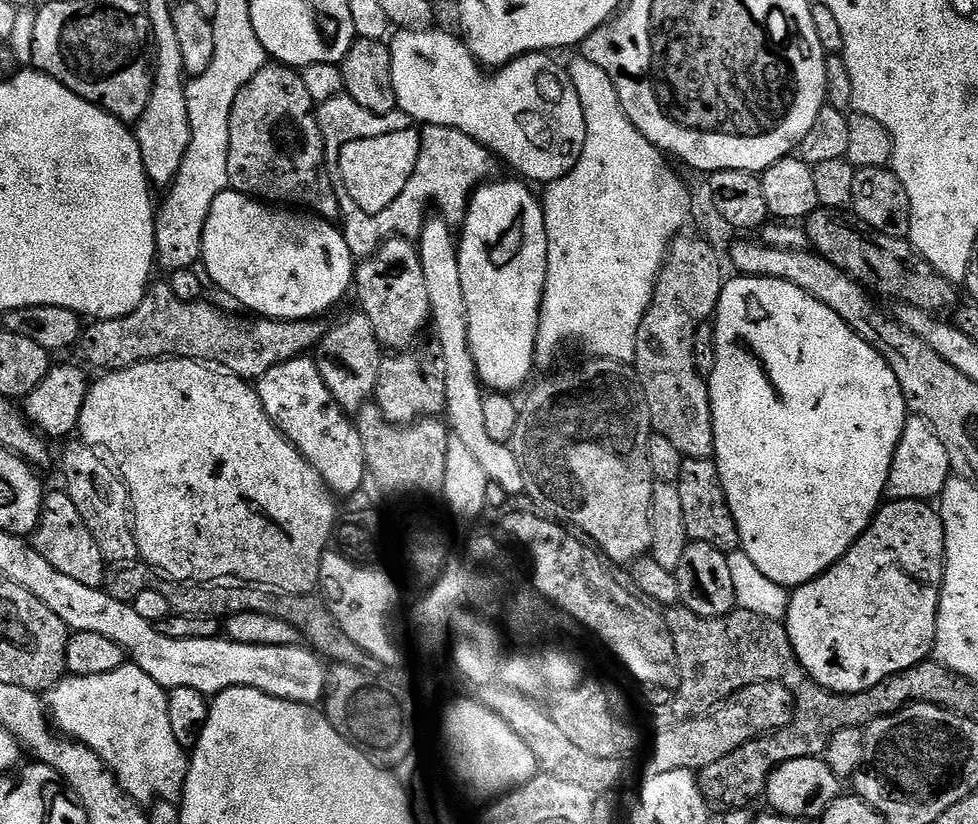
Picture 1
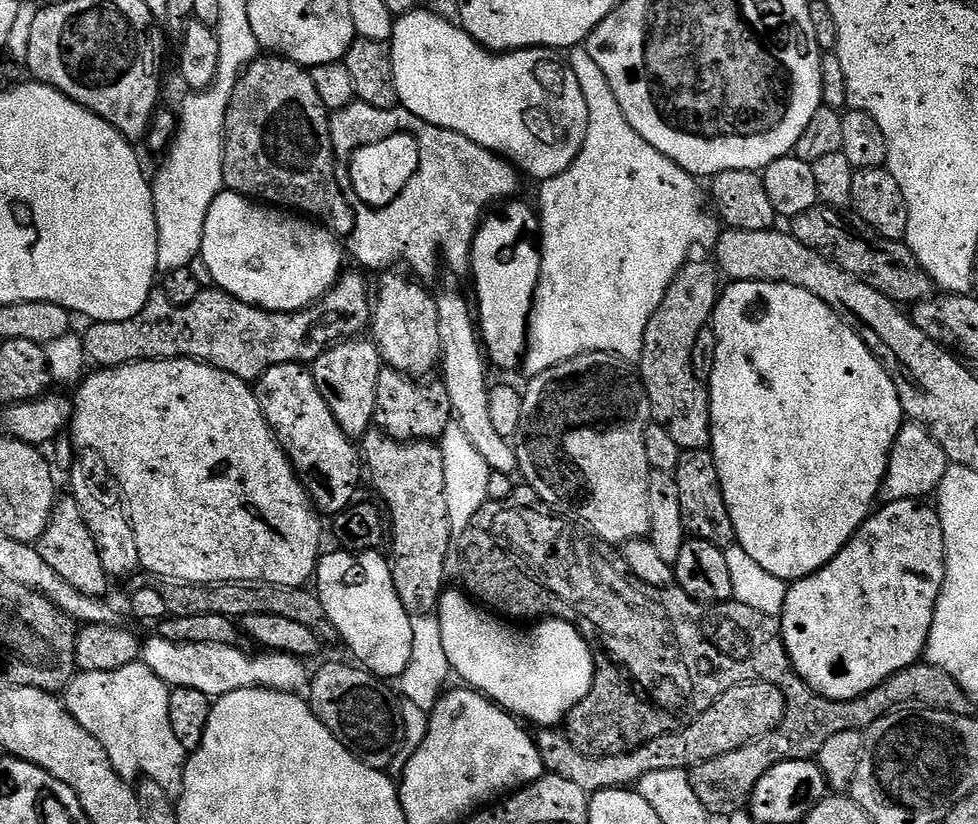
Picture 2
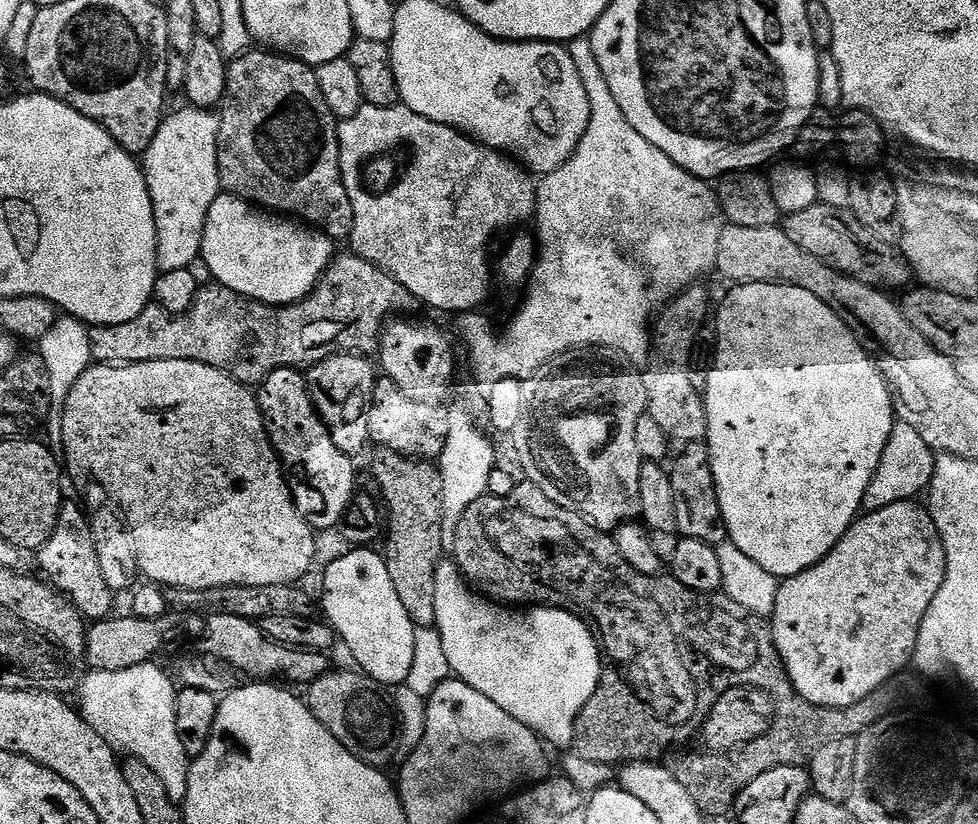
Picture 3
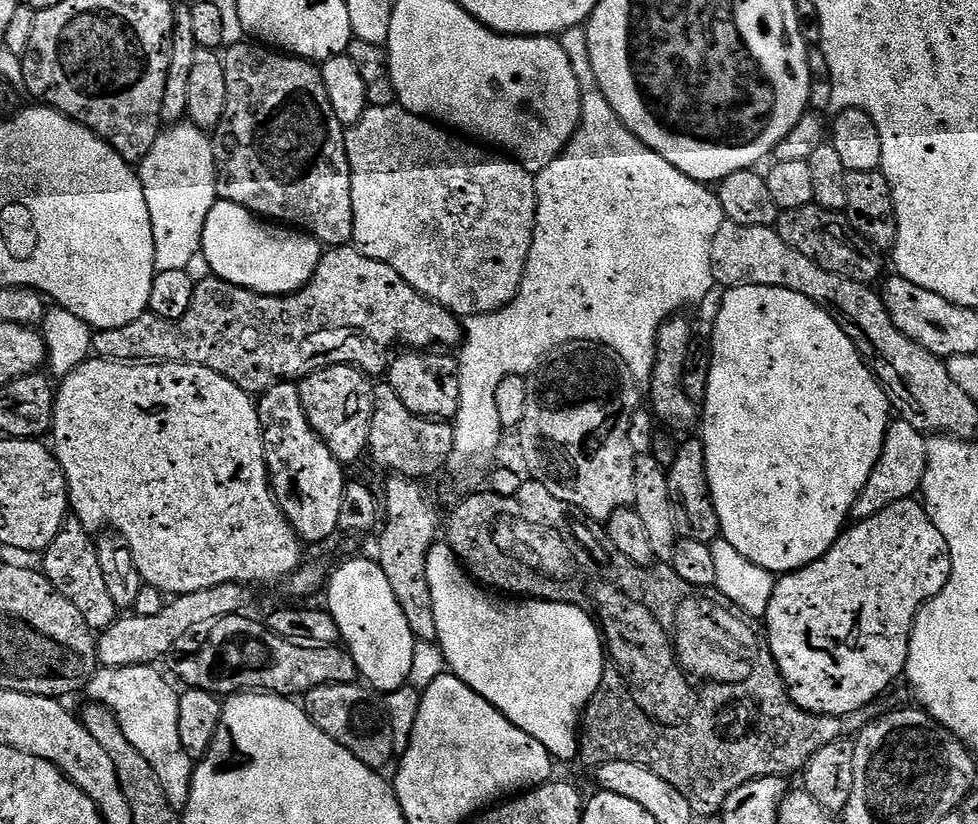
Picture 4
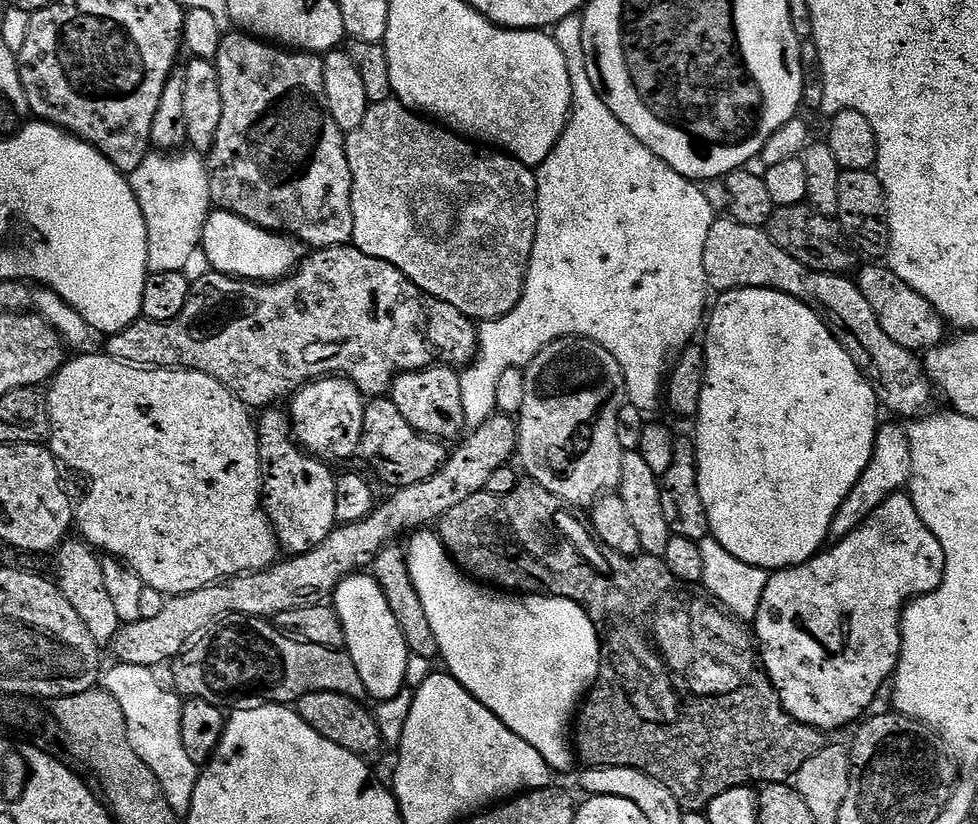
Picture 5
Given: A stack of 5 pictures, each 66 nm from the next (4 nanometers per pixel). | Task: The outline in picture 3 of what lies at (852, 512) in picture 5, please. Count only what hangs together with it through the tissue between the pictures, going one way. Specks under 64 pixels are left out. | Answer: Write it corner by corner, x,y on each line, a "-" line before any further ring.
893,423
890,438
886,442
886,450
882,450
882,458
878,462
878,470
874,470
874,478
870,478
870,486
866,486
864,512
877,512
886,506
894,506
894,502
903,500
915,501
916,496
925,491
932,480
937,453
926,446
914,426

